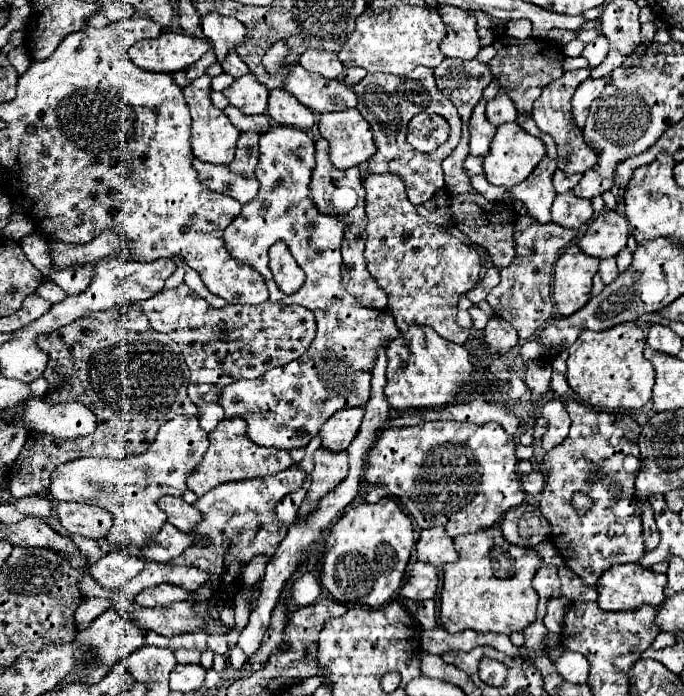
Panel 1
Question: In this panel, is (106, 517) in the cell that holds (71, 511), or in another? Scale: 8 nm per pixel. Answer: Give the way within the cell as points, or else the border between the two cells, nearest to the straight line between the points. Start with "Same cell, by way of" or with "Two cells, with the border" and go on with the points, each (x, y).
Same cell, by way of (72, 509)

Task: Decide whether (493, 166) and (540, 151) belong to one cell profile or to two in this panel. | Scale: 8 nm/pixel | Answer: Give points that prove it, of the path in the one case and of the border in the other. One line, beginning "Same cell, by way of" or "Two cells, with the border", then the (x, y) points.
Same cell, by way of (517, 160), (523, 151)

